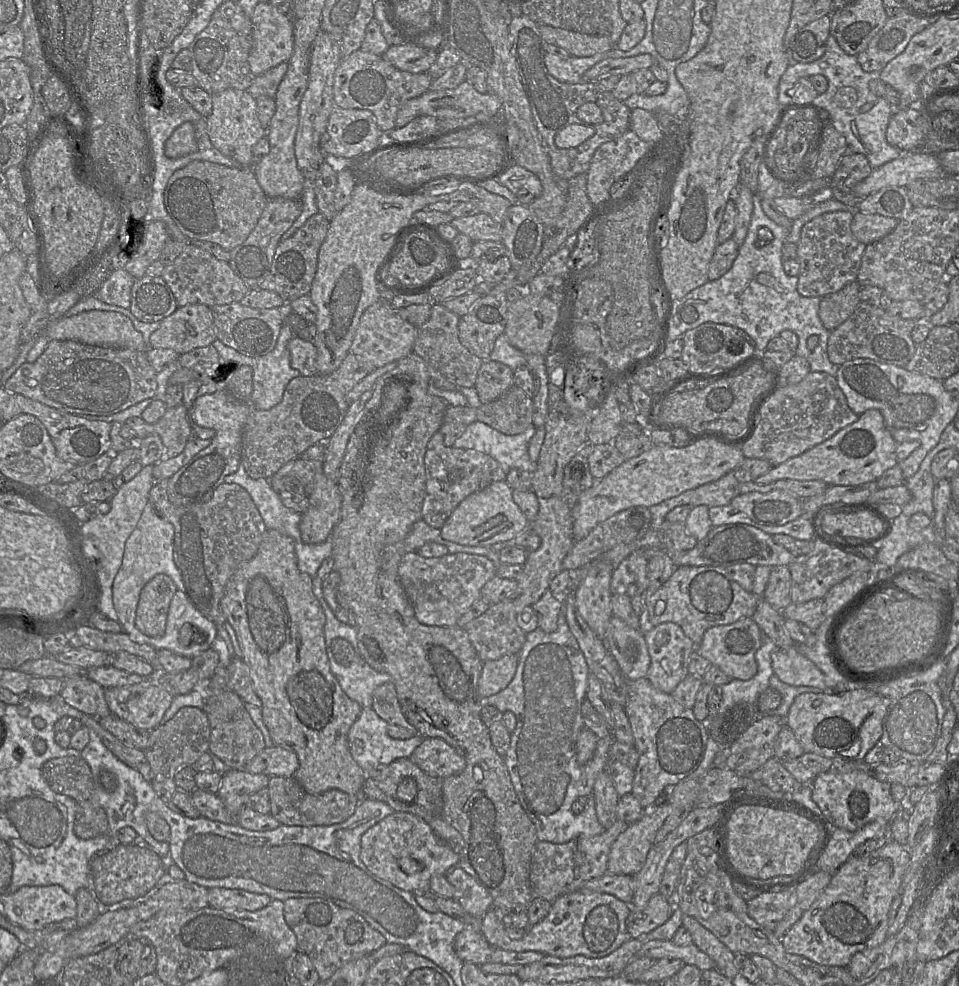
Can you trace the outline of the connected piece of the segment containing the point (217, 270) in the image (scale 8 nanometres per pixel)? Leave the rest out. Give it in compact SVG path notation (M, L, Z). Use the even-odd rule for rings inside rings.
M187 244L175 261L165 266L162 278L171 289L178 307L204 304L209 307L240 302L250 288L231 269L228 262L218 260L211 253Z

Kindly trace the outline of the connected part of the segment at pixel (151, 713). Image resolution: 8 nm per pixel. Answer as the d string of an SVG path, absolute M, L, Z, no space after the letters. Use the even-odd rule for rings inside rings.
M156 682L105 689L111 713L145 730L154 730L160 725L173 698Z

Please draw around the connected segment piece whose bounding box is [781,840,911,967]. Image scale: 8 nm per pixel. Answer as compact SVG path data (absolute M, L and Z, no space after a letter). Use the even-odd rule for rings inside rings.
M894 840L868 855L851 856L838 870L828 886L821 892L802 917L781 939L784 950L789 954L803 956L824 966L847 967L854 954L875 948L887 938L889 912L897 896L904 875L911 861L909 848Z

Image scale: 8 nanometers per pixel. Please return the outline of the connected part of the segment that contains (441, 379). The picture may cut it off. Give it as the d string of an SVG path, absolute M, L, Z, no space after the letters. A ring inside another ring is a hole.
M411 353L405 358L399 360L395 368L386 372L377 379L372 388L372 397L366 403L361 419L350 436L338 477L338 487L342 495L341 514L340 519L331 534L333 545L331 557L334 561L333 570L337 571L340 575L337 601L344 609L350 611L354 615L360 656L374 670L391 676L396 687L397 698L401 711L407 721L415 727L417 734L423 738L441 738L449 745L460 751L465 757L465 769L457 775L444 778L442 781L443 809L441 817L448 824L454 827L461 834L464 840L462 851L459 854L458 866L463 868L491 894L493 897L492 909L495 909L501 915L513 912L523 912L527 910L534 898L530 883L530 866L534 847L538 841L537 831L534 823L528 817L518 799L505 761L494 748L488 726L483 723L480 716L482 707L479 703L481 697L478 693L478 681L481 675L483 662L479 658L464 628L458 627L457 625L439 627L421 624L415 616L414 608L399 582L398 576L390 576L382 570L382 553L384 549L389 545L404 541L413 525L422 519L422 506L426 495L424 456L428 442L436 432L440 431L445 412L449 407L443 398L428 393L430 383L433 383L434 386L439 389L459 389L459 387L444 377L438 370L433 368L425 360L414 353Z

